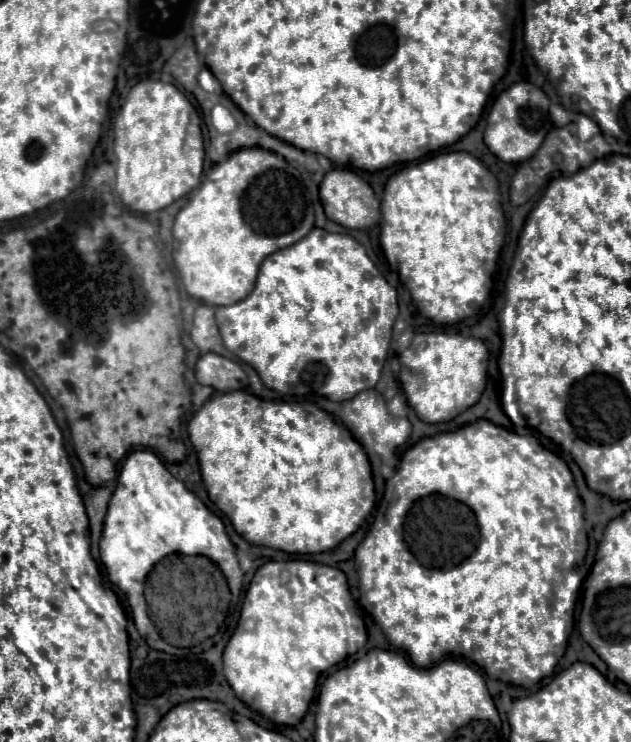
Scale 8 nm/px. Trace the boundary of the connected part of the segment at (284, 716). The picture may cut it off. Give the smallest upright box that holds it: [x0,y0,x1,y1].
[224,559,368,726]

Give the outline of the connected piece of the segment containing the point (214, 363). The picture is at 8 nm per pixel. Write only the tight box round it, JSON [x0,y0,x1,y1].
[196,354,246,392]

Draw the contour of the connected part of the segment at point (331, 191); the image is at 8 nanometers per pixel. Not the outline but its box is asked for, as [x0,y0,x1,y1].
[320,168,380,230]

